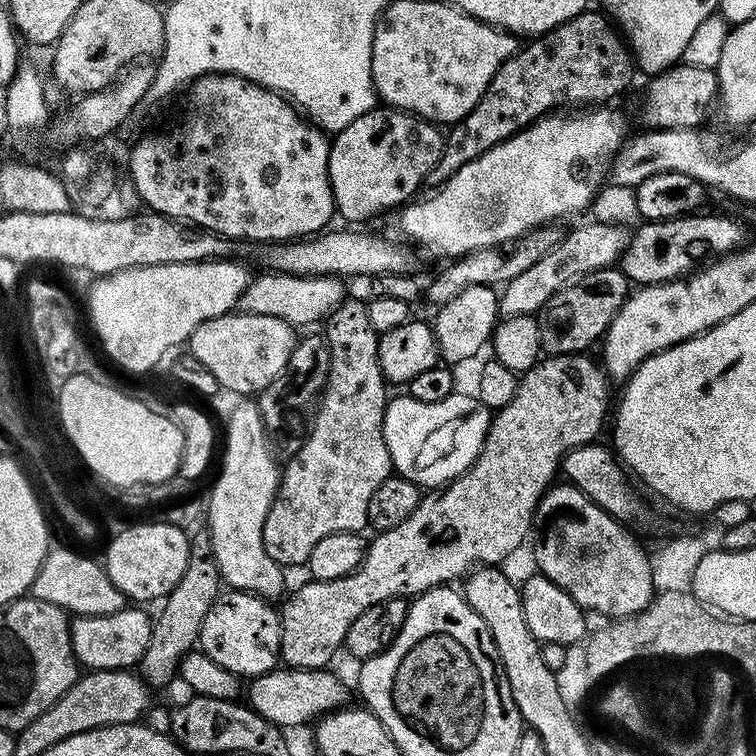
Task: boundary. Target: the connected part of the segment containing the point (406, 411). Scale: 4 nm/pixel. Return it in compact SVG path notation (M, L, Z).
M458 392L442 398L442 402L418 402L406 394L393 395L384 411L384 437L393 469L421 489L444 488L479 458L493 417L479 398Z

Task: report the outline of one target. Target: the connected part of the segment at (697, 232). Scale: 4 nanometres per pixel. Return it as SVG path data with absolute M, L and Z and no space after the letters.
M691 214L641 223L641 228L631 233L618 261L618 268L624 271L625 278L633 280L636 286L669 284L671 280L697 271L709 258L726 256L745 243L744 228L738 221L728 216L702 215Z

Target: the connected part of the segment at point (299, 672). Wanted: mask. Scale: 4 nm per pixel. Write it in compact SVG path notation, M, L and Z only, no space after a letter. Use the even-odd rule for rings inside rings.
M277 666L271 672L255 677L252 684L247 685L247 703L262 718L271 724L277 724L282 730L296 728L307 720L315 721L329 712L337 711L345 703L348 696L346 689L334 673L324 668L290 668ZM344 700L344 701L343 701ZM316 716L316 717L315 717Z

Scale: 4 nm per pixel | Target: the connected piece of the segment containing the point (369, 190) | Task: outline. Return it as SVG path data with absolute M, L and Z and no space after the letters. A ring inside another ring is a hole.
M377 106L361 118L356 118L350 126L335 133L328 152L328 180L335 199L335 211L348 222L362 222L383 208L405 205L415 197L418 186L431 175L444 148L444 136L433 123L419 120L411 113Z

